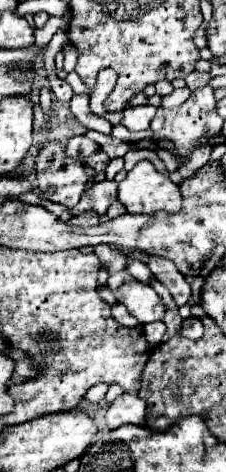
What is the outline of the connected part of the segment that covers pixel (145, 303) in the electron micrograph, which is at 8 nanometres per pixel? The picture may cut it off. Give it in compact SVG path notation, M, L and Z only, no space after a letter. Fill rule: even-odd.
M126 270L109 275L107 285L117 301L123 303L127 311L139 319L139 323L145 325L151 321L161 321L165 317L165 305L153 287L137 281Z

